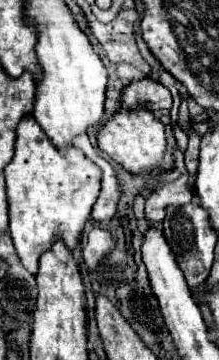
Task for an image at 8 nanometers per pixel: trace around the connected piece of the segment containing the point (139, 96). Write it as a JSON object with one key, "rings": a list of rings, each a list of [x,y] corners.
{"rings":[[[144,78],[136,80],[132,86],[128,86],[122,94],[122,104],[126,108],[132,108],[136,104],[146,104],[152,110],[170,110],[172,108],[172,96],[166,86],[162,86],[156,80]]]}

